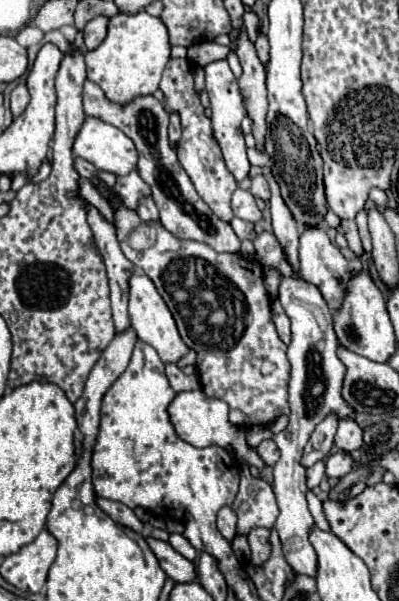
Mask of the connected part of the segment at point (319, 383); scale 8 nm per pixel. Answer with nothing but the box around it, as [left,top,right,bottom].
[255,233,351,577]

